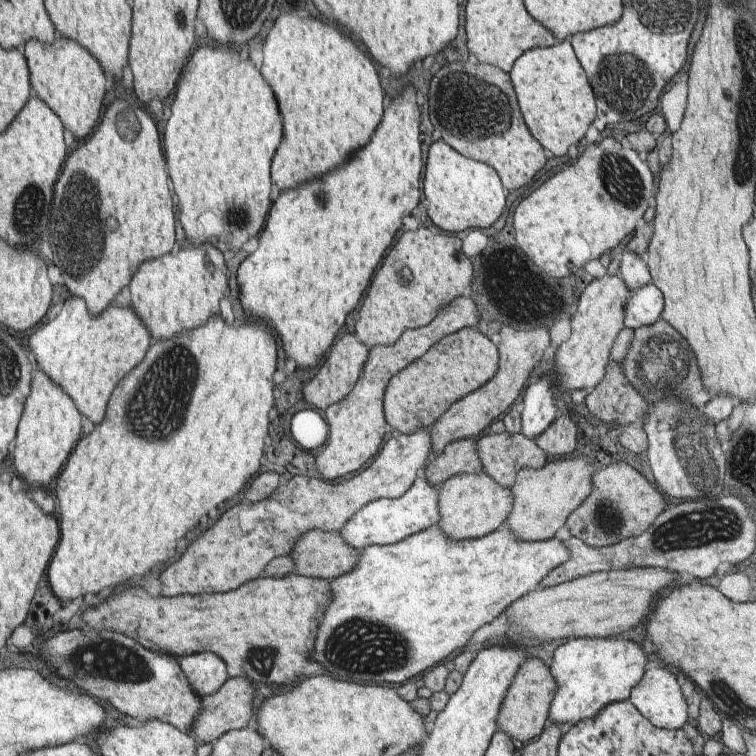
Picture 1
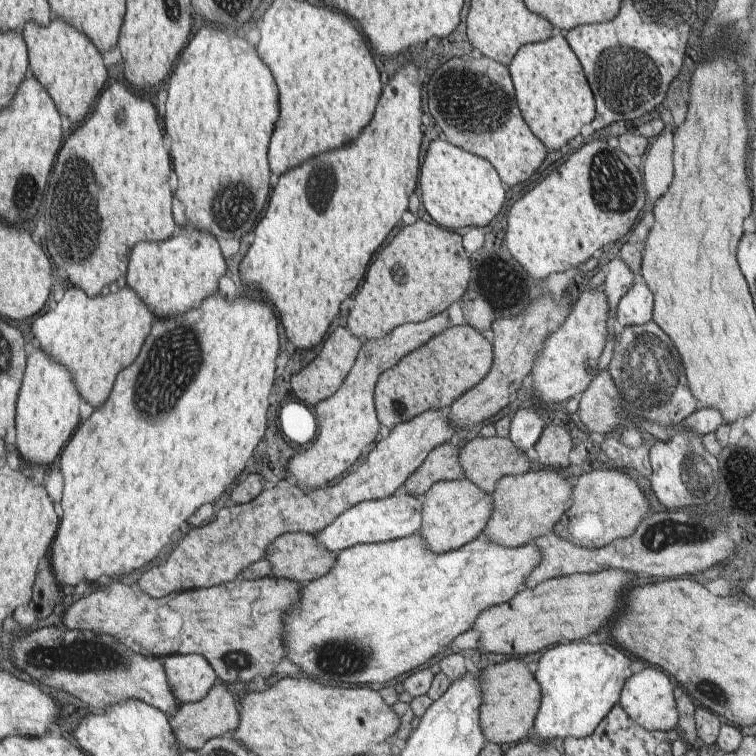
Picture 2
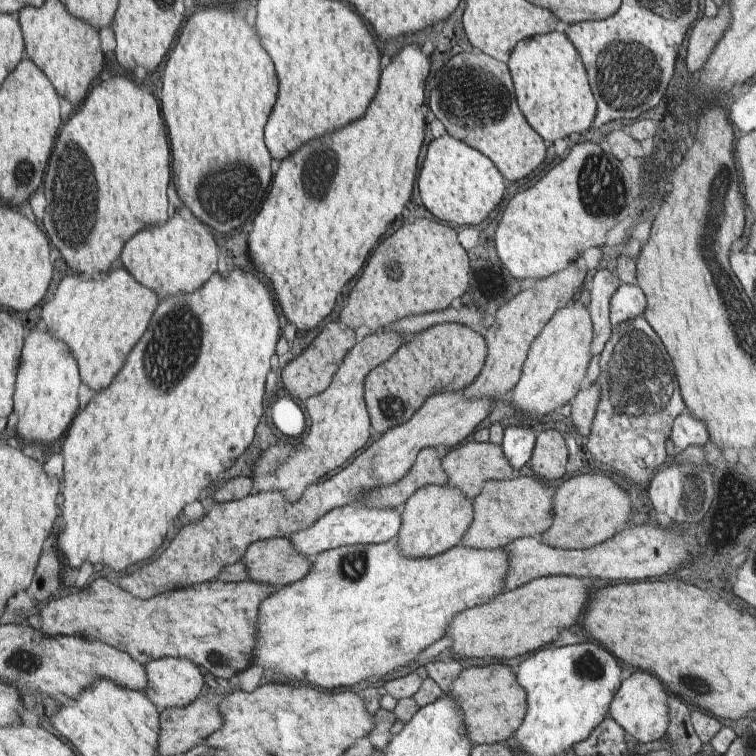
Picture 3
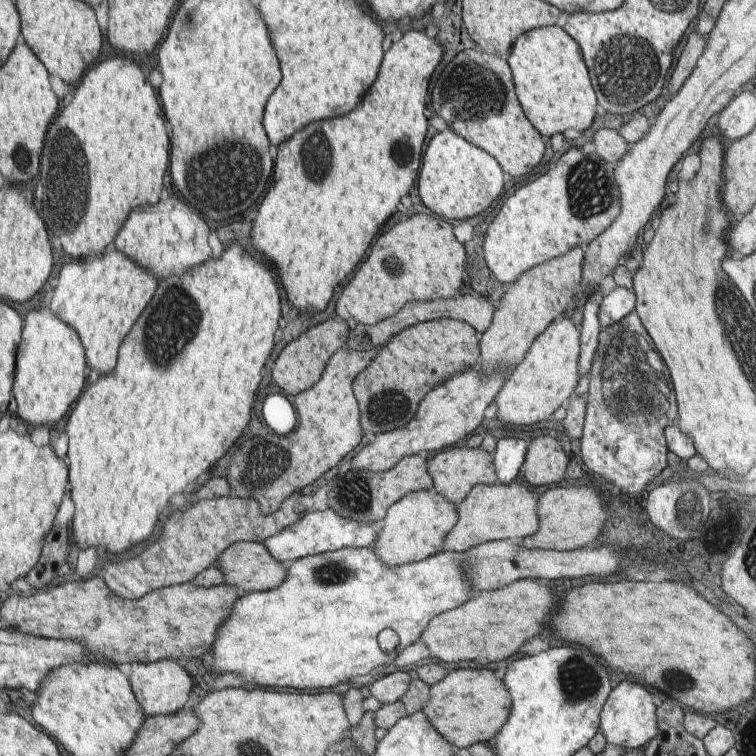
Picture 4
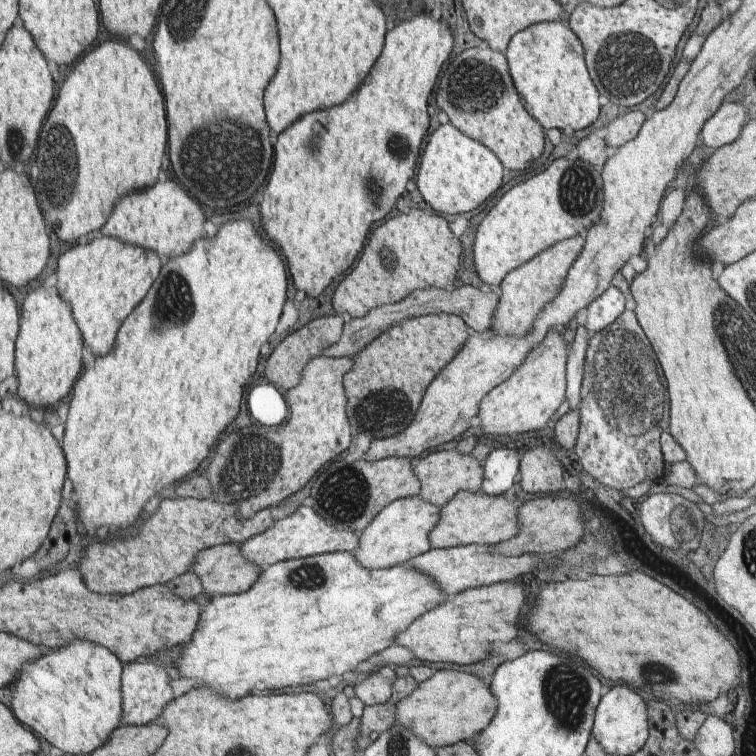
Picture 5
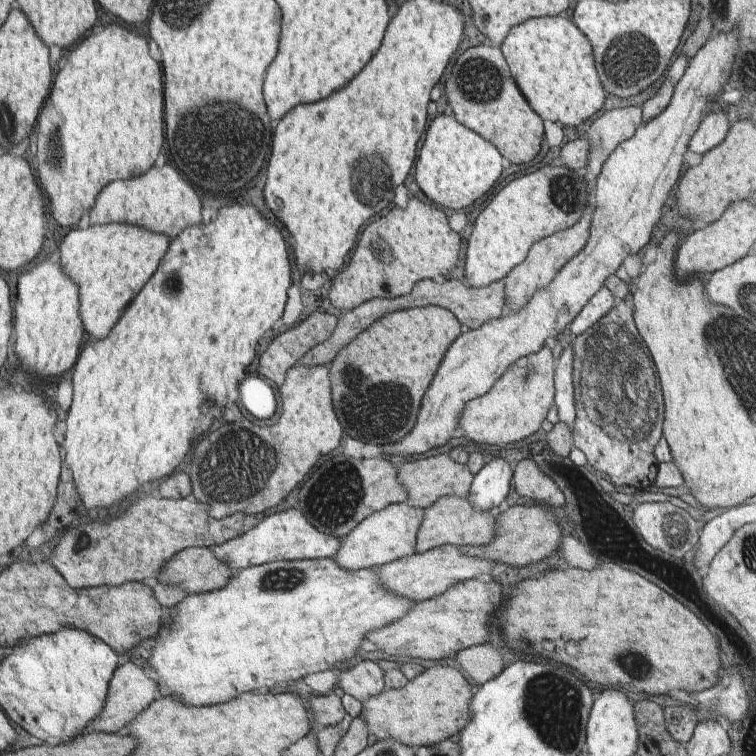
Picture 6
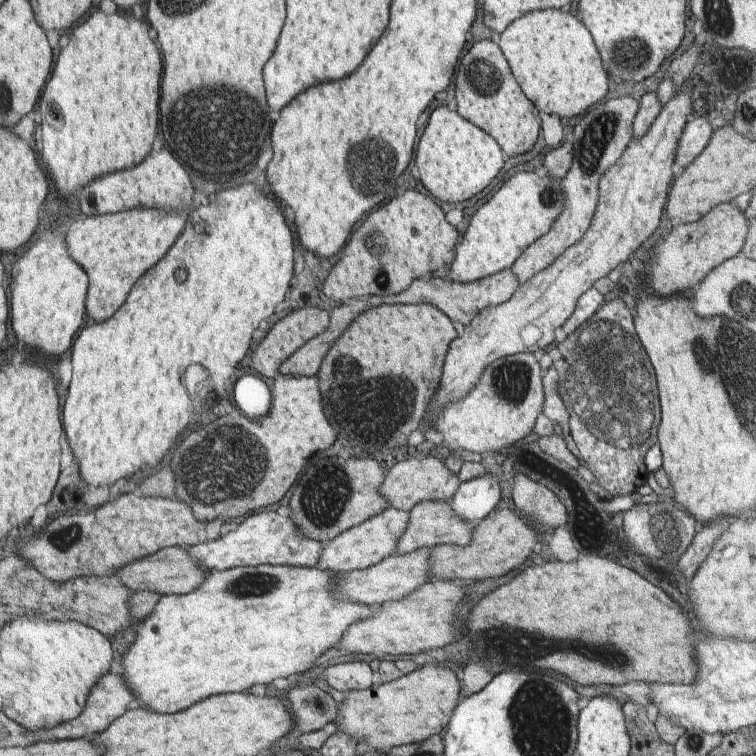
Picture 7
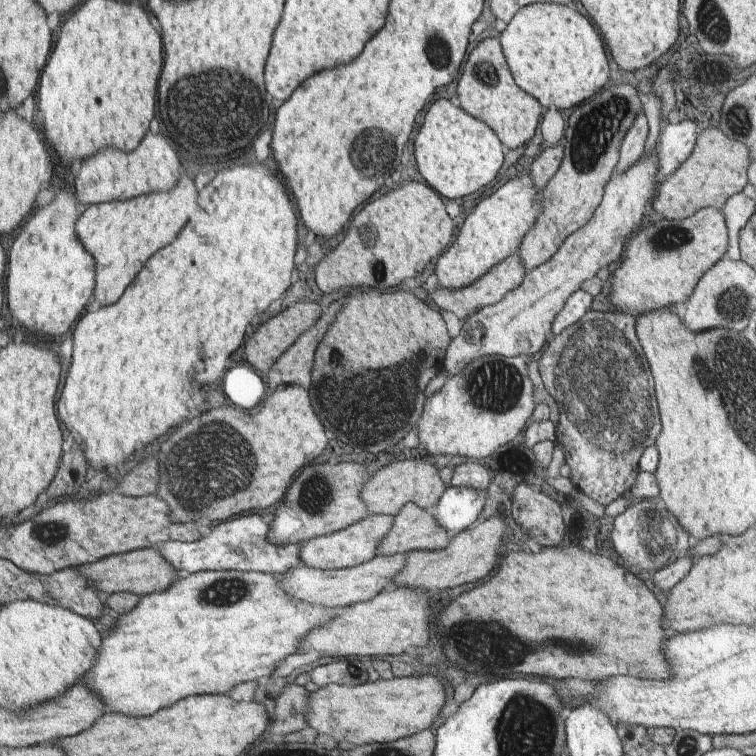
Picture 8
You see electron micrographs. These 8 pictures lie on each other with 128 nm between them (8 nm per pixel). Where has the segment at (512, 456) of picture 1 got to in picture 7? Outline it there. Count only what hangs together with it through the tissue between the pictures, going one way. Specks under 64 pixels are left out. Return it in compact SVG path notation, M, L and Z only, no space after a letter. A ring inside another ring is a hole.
M428 456L414 460L400 460L398 464L388 464L385 484L381 486L381 494L389 499L391 508L411 512L416 505L424 501L450 502L454 494L461 488L462 480L446 467L442 458Z

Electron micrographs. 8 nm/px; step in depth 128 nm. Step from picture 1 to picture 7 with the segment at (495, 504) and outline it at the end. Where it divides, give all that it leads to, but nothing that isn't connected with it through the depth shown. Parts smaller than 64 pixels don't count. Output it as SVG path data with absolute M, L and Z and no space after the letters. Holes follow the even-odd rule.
M388 508L381 514L362 522L362 525L350 528L338 537L324 542L325 552L317 563L322 570L330 570L336 573L352 573L358 569L368 569L377 565L390 556L394 556L398 550L399 541L405 536L410 524L410 512Z

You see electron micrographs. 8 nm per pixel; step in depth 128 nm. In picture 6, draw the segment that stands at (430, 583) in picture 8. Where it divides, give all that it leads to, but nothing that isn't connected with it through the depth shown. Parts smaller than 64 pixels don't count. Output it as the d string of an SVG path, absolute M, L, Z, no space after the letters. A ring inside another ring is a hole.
M542 504L512 505L497 516L497 526L496 537L488 545L460 546L460 550L474 559L480 558L496 563L501 566L501 569L517 568L528 566L546 559L546 556L551 556L560 542L560 528L558 528L554 516L550 518L550 510L544 512Z

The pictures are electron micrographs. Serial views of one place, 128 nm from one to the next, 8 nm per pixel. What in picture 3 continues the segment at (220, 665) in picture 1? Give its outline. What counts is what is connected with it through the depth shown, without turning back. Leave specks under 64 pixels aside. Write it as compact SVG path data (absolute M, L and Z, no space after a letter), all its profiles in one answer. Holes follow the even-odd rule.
M164 657L161 659L144 660L148 672L146 696L154 702L157 710L166 708L182 708L197 700L197 696L207 690L209 680L200 672L200 666L186 658Z

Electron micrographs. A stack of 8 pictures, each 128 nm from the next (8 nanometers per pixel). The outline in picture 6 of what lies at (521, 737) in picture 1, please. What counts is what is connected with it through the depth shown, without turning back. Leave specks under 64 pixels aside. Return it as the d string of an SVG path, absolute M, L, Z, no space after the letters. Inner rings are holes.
M434 666L408 681L398 690L384 689L378 696L362 703L361 718L367 723L368 733L378 741L396 739L405 746L431 746L448 738L455 738L473 718L470 712L472 692L464 676L448 666Z

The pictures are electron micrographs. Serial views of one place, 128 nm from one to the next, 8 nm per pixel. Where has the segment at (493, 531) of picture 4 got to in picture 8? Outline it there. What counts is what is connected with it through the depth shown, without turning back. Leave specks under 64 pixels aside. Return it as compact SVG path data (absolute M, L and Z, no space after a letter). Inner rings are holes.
M409 503L395 516L393 529L382 542L379 554L395 555L420 550L440 550L450 546L452 536L429 509Z

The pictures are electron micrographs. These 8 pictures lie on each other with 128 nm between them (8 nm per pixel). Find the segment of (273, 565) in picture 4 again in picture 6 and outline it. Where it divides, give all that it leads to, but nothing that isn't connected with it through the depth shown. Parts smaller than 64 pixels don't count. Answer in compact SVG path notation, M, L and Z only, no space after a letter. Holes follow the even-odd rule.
M189 547L182 550L172 561L167 563L161 576L154 579L153 582L166 582L166 584L174 584L174 586L186 588L188 593L204 594L228 586L230 581L233 580L235 573L228 562L222 562L214 554L212 547Z

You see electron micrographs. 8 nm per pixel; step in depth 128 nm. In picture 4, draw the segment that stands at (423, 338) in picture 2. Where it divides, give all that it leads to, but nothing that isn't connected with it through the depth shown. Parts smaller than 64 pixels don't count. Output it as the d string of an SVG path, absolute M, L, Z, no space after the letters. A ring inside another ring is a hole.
M376 346L370 350L354 350L354 348L342 348L330 357L325 368L325 373L316 385L312 386L304 393L298 394L291 398L293 406L298 414L298 424L296 428L286 434L286 436L278 436L278 434L270 434L266 438L250 438L244 440L236 450L230 460L230 464L226 466L226 480L232 488L230 496L238 498L256 498L261 503L261 508L265 509L265 504L271 512L276 512L284 498L288 498L294 490L304 488L306 484L314 482L316 478L320 478L326 470L330 470L332 466L336 466L350 450L354 450L360 444L362 438L362 426L360 426L360 410L352 382L360 372L368 368L372 364L374 358L380 354L383 346Z

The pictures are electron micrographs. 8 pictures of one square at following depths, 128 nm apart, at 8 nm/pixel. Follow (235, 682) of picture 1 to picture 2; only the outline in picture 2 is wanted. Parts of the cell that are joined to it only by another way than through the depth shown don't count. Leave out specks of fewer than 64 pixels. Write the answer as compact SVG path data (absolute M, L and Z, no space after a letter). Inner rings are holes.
M218 681L208 696L201 701L180 704L178 712L169 717L174 732L176 732L177 744L180 750L198 751L205 746L207 741L215 737L232 734L240 724L241 702L234 699L228 686L223 681Z

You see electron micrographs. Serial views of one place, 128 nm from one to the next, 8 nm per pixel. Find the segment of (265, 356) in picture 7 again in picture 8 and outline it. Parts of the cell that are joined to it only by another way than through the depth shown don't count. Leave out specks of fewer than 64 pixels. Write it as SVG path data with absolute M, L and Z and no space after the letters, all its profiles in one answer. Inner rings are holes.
M299 301L294 306L287 307L277 316L270 318L261 326L256 326L257 330L252 334L252 338L246 340L244 354L246 360L254 366L260 373L270 372L270 369L280 360L282 354L286 352L306 332L310 330L322 318L322 307L316 302Z

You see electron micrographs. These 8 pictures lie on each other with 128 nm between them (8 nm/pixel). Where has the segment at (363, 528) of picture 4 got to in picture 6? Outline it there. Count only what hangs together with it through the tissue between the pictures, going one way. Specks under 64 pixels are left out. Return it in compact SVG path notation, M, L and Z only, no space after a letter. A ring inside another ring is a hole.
M300 508L275 513L264 517L254 528L246 534L232 538L228 542L212 547L214 554L228 562L234 572L240 569L252 568L276 561L296 561L306 559L320 559L334 557L342 548L342 539L334 535L327 535L315 526Z

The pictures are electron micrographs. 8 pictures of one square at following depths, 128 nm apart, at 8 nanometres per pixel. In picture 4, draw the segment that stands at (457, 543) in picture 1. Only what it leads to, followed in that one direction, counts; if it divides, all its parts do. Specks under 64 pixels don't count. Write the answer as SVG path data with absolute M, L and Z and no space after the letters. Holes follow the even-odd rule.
M350 547L309 555L287 567L289 577L282 586L241 595L233 616L222 626L214 650L210 650L205 662L212 667L212 672L240 674L246 684L254 680L258 686L268 688L314 690L336 686L355 676L365 677L378 666L388 665L405 648L420 640L426 626L438 614L464 606L475 593L470 578L470 556L464 552L443 550L421 561L392 567L382 562L373 547ZM386 628L398 634L398 646L390 654L378 646L378 634Z

